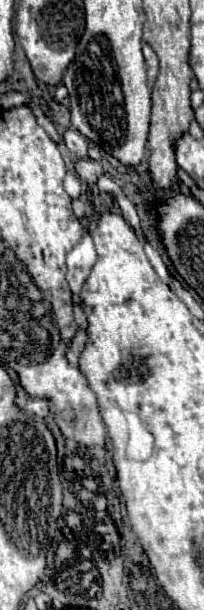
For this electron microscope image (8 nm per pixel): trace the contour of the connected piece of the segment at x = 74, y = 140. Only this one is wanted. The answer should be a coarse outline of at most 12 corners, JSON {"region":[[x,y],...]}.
{"region":[[75,128],[63,140],[73,154],[87,158],[87,140]]}

